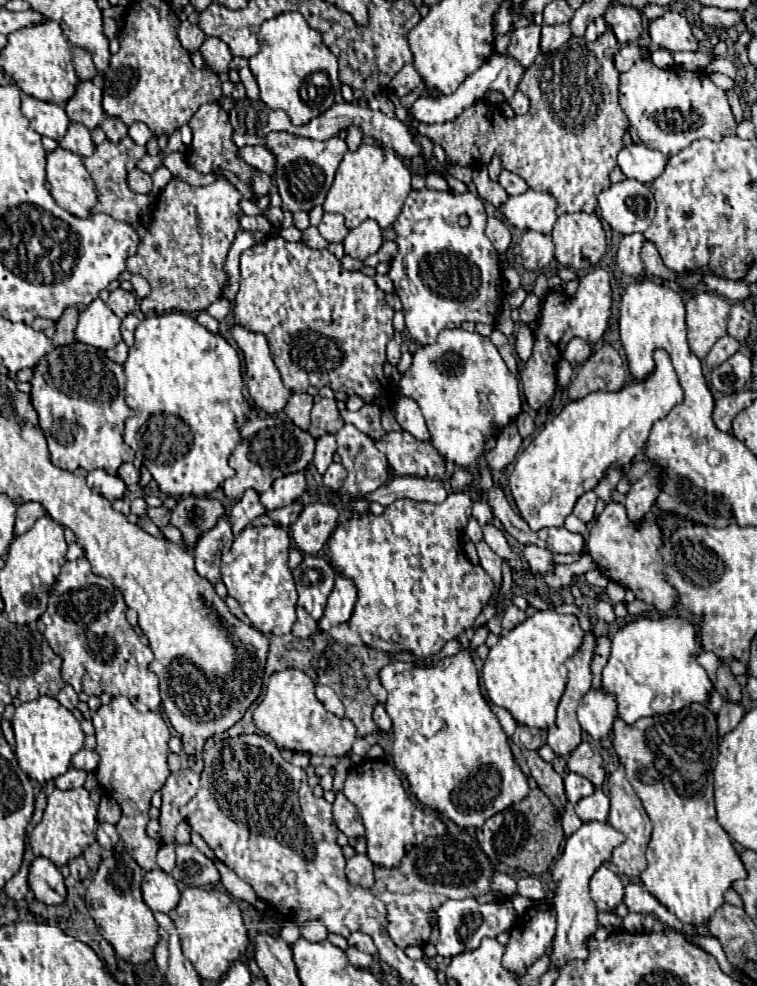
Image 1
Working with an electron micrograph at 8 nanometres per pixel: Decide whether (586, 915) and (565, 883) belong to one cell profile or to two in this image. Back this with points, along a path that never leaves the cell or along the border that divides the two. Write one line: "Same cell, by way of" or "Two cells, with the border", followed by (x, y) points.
Same cell, by way of (578, 900)

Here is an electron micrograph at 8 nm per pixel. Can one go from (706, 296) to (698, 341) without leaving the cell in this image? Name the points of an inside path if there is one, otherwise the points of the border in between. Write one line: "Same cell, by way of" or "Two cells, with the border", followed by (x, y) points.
Same cell, by way of (708, 319)

